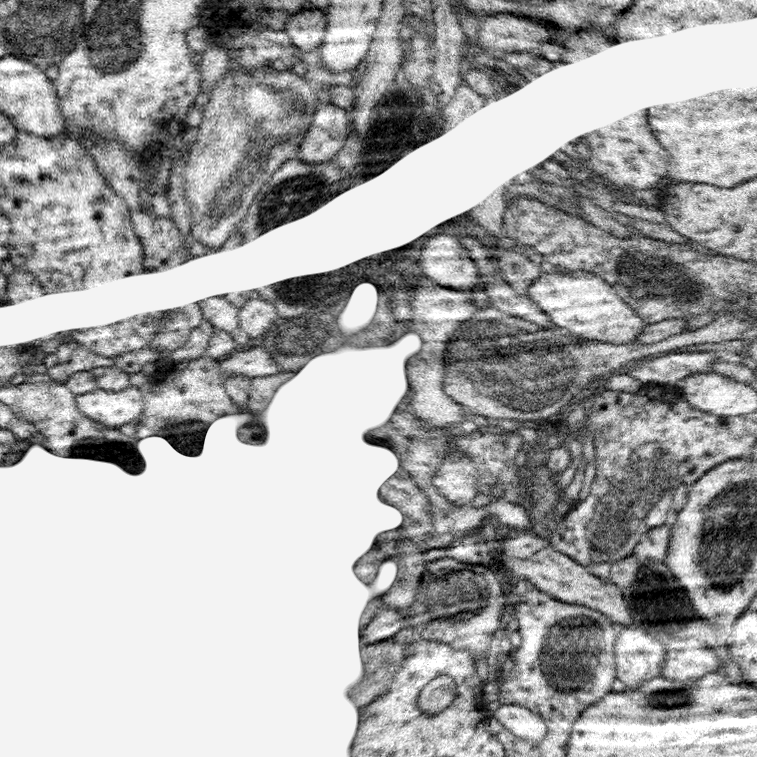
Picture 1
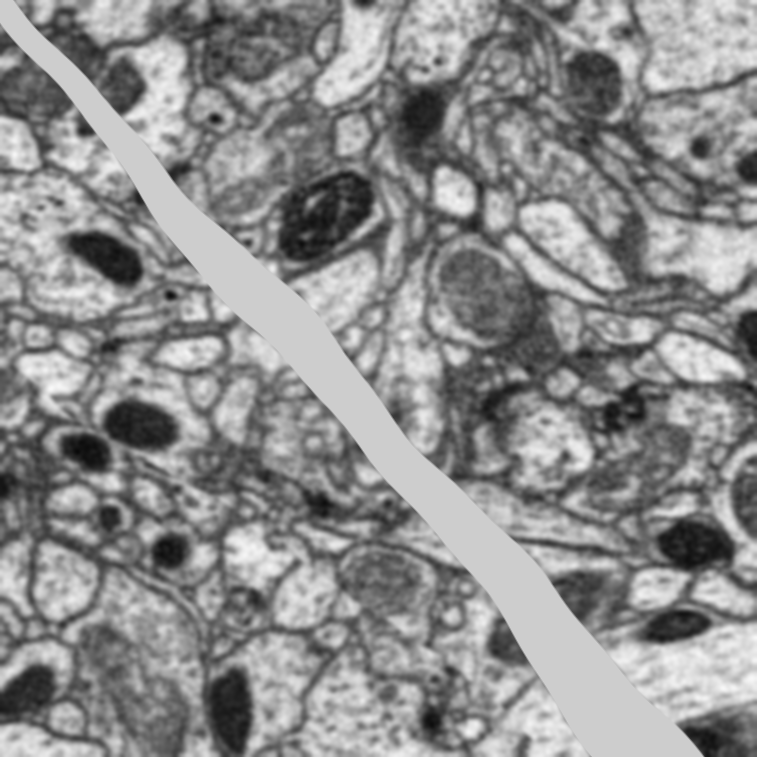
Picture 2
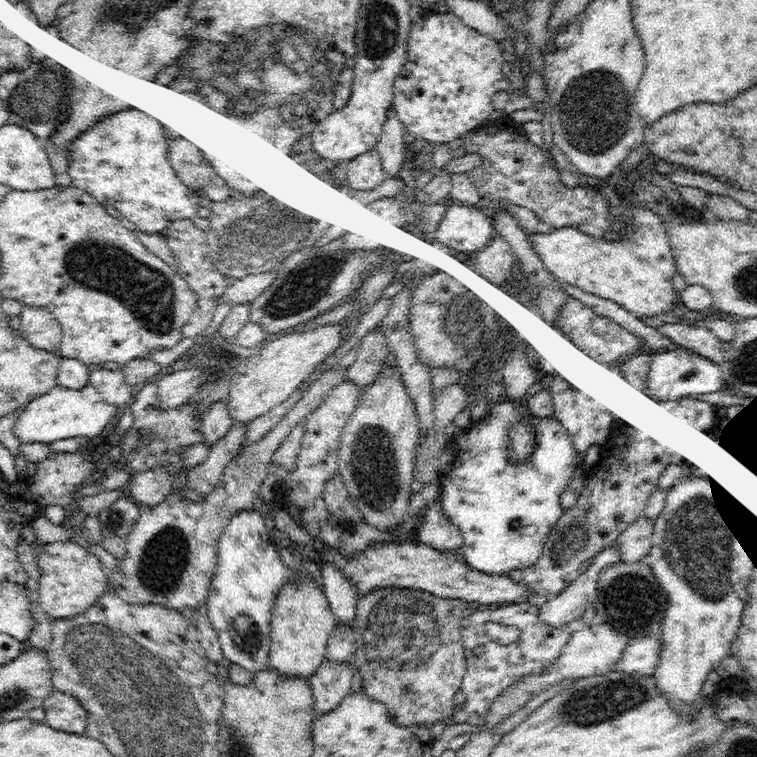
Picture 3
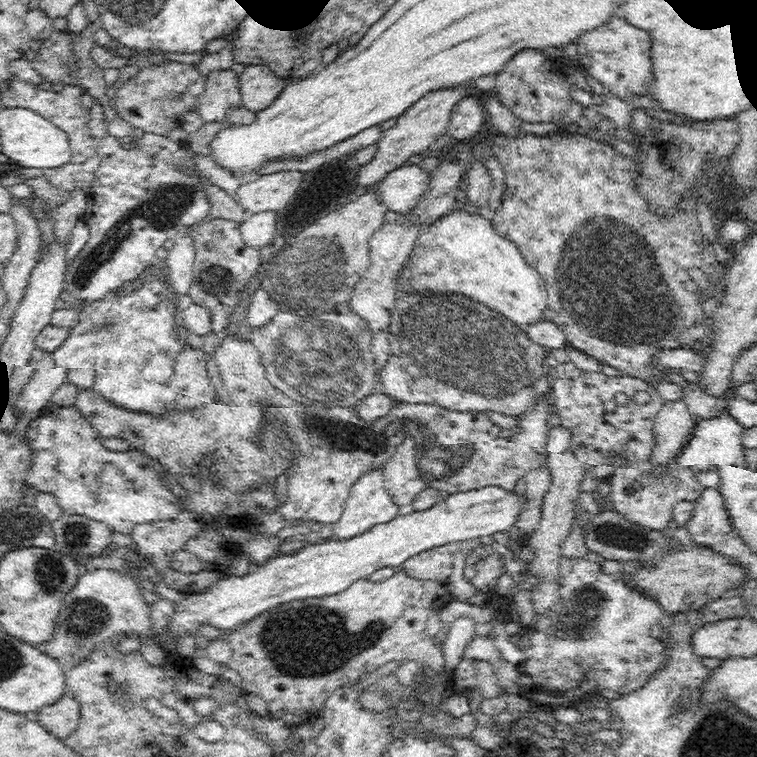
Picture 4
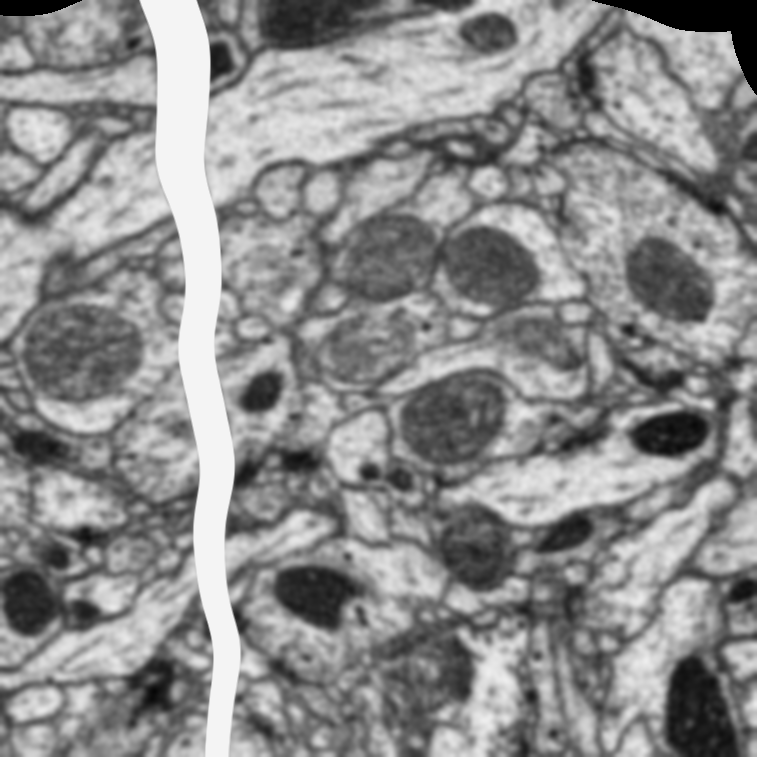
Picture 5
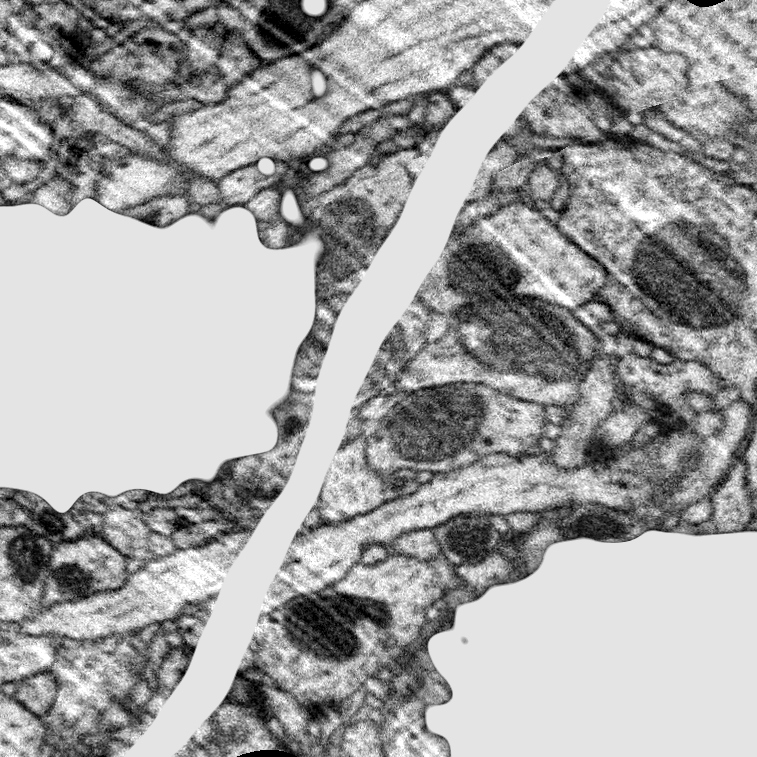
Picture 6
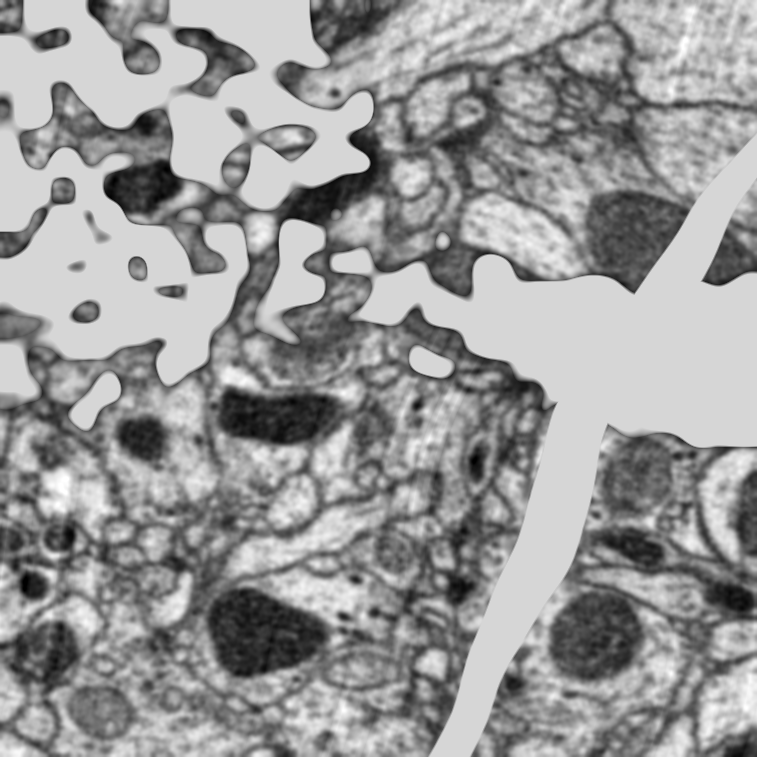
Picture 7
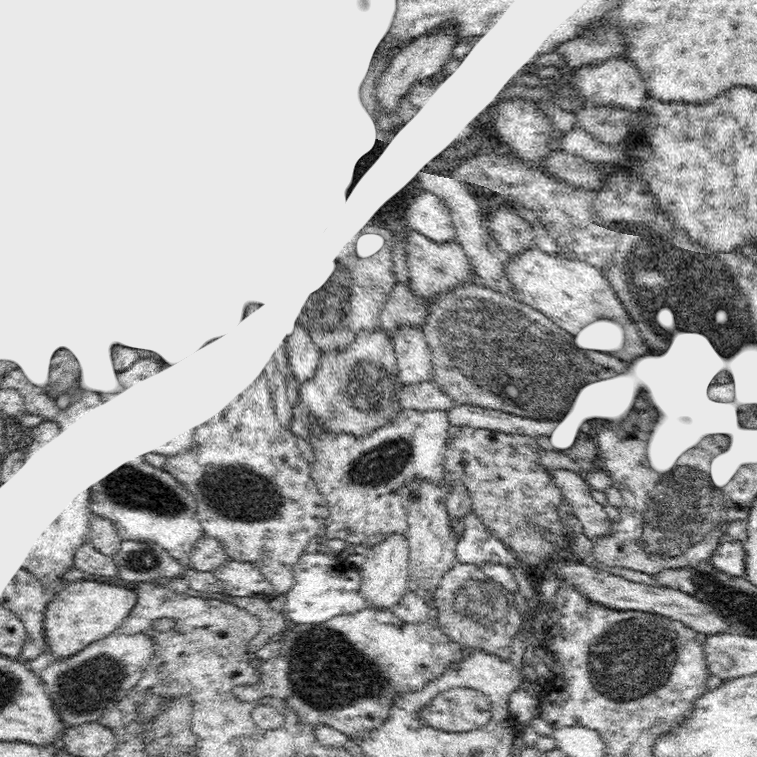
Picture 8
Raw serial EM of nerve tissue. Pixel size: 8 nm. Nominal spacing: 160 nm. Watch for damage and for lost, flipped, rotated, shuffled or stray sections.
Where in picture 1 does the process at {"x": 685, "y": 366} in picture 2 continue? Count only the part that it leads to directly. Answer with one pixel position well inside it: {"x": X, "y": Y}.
{"x": 708, "y": 391}

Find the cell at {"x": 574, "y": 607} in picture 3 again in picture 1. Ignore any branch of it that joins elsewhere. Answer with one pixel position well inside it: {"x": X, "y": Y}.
{"x": 657, "y": 543}

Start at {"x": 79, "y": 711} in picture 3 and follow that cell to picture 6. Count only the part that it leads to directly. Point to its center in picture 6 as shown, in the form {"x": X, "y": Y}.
{"x": 36, "y": 694}

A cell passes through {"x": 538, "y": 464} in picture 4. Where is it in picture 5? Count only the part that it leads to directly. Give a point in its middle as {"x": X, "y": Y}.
{"x": 450, "y": 427}

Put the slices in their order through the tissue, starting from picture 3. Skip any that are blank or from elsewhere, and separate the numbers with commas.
3, 2, 1, 8, 7, 4, 6, 5

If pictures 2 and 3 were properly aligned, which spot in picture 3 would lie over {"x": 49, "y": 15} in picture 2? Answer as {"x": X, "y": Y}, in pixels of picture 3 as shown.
{"x": 41, "y": 21}

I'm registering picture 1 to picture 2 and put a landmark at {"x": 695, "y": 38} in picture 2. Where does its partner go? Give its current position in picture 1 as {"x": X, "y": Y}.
{"x": 716, "y": 151}

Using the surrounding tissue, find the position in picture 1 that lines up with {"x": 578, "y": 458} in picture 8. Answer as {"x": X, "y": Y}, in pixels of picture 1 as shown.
{"x": 563, "y": 449}

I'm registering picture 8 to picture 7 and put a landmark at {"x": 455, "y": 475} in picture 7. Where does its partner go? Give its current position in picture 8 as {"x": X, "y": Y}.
{"x": 543, "y": 521}

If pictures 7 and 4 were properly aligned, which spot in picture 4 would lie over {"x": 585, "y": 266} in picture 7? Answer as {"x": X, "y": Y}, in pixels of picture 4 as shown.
{"x": 546, "y": 298}

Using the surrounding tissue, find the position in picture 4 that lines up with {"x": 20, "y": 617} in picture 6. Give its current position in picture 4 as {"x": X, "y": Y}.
{"x": 39, "y": 645}

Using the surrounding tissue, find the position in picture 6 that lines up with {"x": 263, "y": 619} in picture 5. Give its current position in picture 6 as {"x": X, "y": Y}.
{"x": 278, "y": 646}

